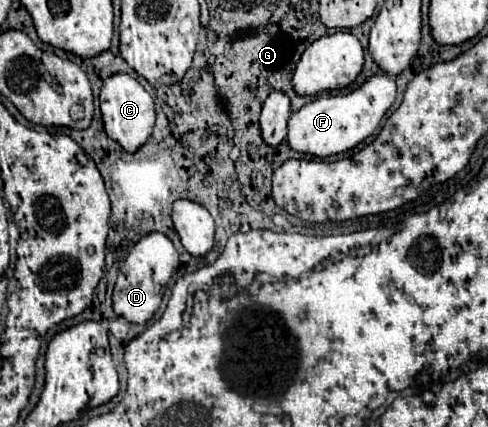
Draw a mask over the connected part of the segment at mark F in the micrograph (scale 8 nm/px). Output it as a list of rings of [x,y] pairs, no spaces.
[[[373,75],[359,89],[347,95],[317,97],[315,101],[305,103],[299,111],[291,115],[287,143],[293,151],[317,157],[345,153],[375,133],[379,121],[383,119],[387,109],[395,103],[395,97],[397,97],[395,77],[391,75]]]

